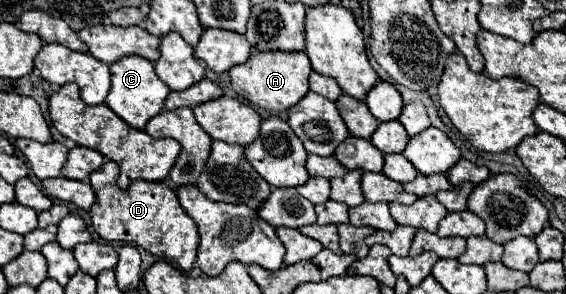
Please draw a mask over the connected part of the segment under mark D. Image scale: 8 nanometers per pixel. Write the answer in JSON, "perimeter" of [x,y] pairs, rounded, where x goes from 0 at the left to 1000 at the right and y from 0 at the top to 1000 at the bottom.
{"perimeter":[[[189,544],[157,599],[168,646],[168,687],[157,714],[168,789],[193,823],[235,823],[281,878],[309,884],[323,925],[334,925],[348,871],[352,796],[341,741],[320,707],[309,646],[292,619],[260,612],[239,612],[224,646],[214,646],[207,639],[207,578],[207,558]]]}

